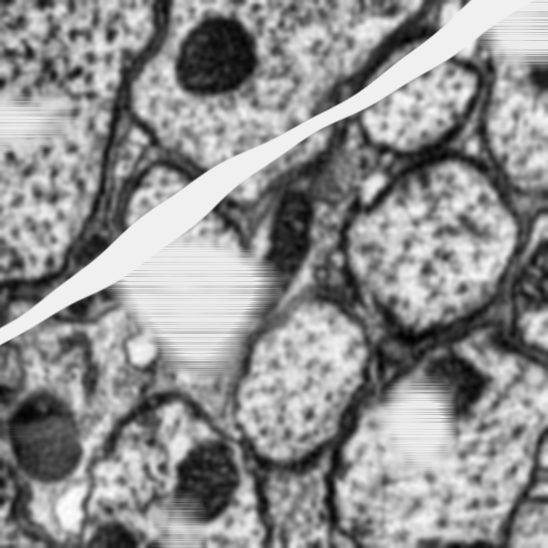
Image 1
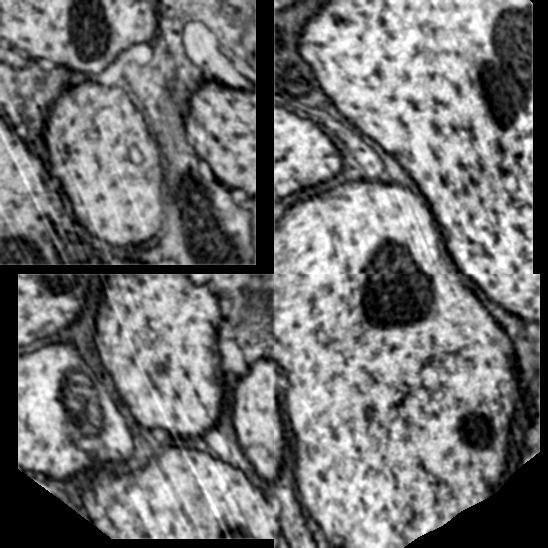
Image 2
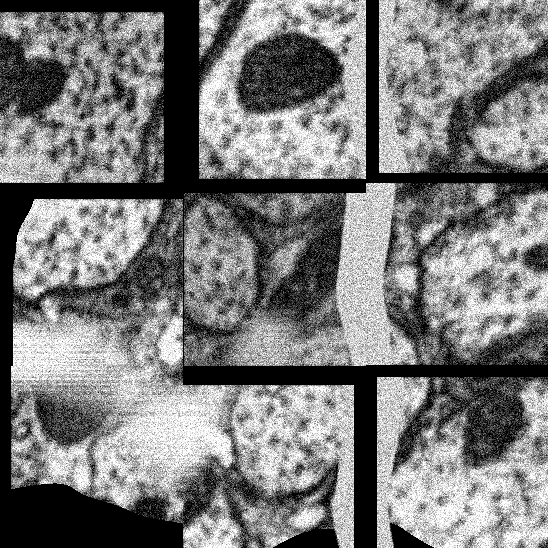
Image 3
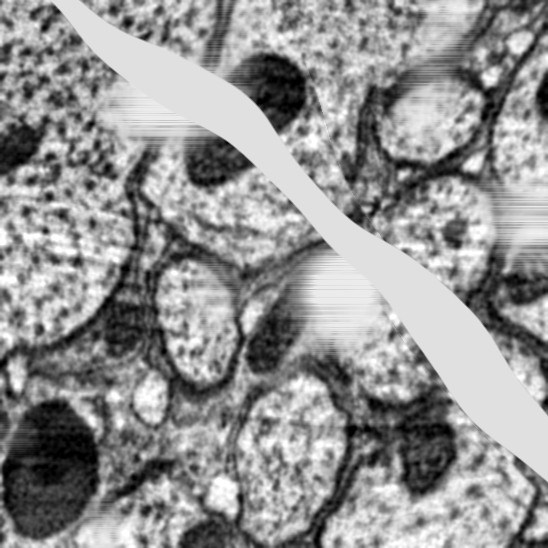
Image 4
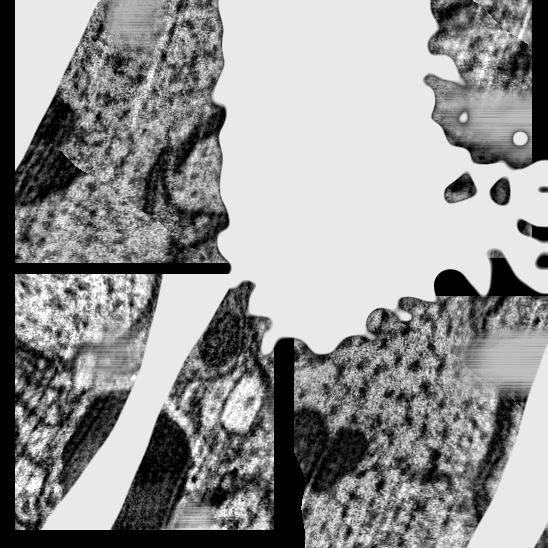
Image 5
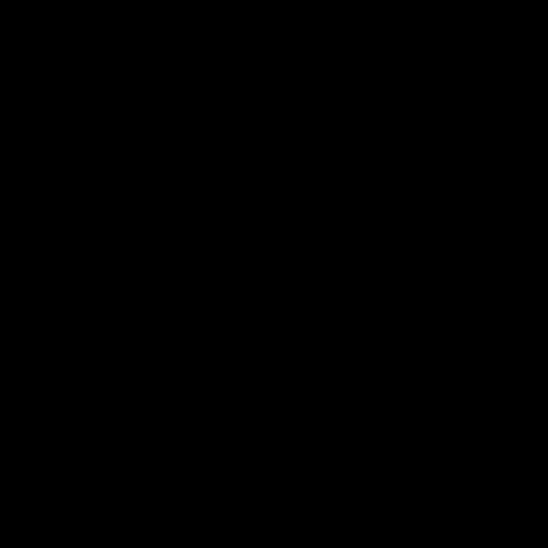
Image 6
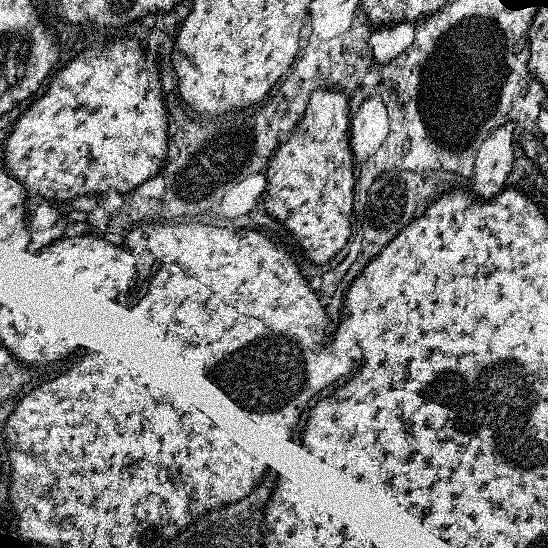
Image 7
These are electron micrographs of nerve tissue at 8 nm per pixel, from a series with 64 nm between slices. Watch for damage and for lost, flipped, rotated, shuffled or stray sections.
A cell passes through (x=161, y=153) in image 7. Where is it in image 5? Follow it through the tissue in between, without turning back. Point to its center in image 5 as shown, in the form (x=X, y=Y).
(x=480, y=82)

